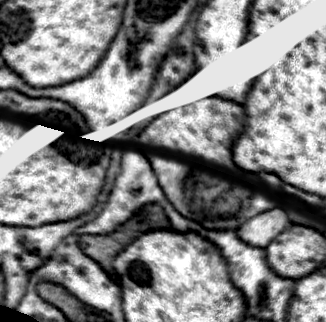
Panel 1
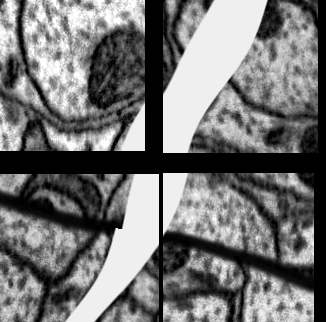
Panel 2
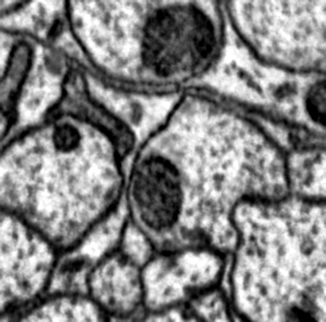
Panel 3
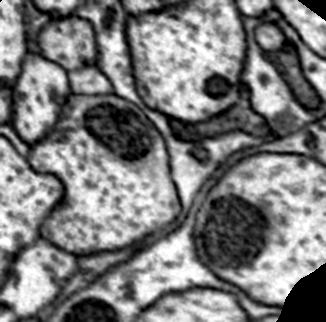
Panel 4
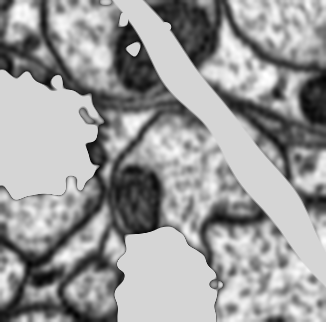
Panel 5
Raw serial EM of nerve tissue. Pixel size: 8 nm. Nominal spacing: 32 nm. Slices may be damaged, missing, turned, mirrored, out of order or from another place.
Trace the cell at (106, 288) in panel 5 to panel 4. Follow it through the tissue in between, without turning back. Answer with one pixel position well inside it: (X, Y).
(69, 43)

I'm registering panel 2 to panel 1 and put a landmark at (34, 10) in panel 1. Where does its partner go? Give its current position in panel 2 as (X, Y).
(284, 31)

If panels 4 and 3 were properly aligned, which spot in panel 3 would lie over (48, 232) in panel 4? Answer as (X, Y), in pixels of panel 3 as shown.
(282, 189)

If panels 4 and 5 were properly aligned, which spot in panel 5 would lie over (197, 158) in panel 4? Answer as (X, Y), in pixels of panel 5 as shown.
(107, 130)

